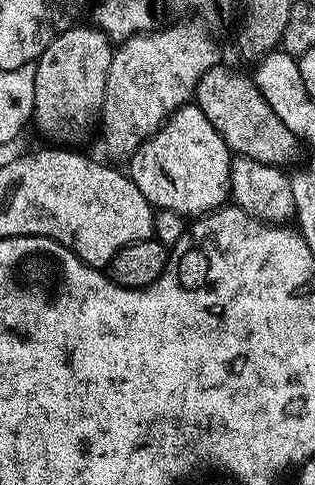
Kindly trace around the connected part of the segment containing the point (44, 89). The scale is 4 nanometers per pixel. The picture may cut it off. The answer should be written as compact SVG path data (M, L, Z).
M76 24L61 32L45 48L45 52L35 62L35 112L33 126L36 126L47 138L52 138L55 144L79 144L87 134L91 125L96 125L100 117L105 88L109 76L109 64L113 53L113 43L102 30L94 25Z

